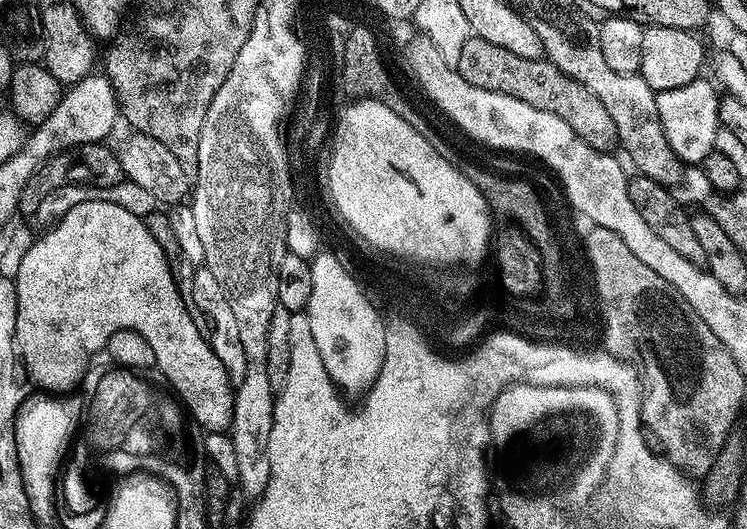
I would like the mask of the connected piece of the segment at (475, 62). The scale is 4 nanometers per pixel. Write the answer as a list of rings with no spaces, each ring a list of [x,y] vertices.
[[[472,34],[462,48],[462,54],[459,55],[455,69],[462,74],[462,78],[466,78],[466,82],[482,90],[494,90],[507,96],[513,96],[538,110],[546,110],[546,114],[554,114],[554,118],[562,118],[562,122],[566,122],[566,126],[570,126],[570,130],[574,130],[574,134],[578,134],[578,138],[582,138],[582,142],[586,142],[594,150],[611,153],[612,147],[614,149],[617,147],[614,118],[610,118],[606,106],[602,106],[602,102],[598,102],[598,98],[594,98],[594,94],[590,94],[590,90],[586,90],[584,84],[562,74],[562,70],[558,70],[558,66],[554,66],[547,58],[538,60],[522,58],[502,46],[494,46],[494,42],[486,42],[486,38]]]

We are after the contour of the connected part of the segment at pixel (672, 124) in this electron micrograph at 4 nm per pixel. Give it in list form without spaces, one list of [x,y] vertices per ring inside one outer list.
[[[706,78],[695,80],[686,86],[674,90],[662,91],[656,95],[659,121],[671,149],[688,166],[701,165],[714,149],[715,138],[719,127],[719,93],[706,81]]]

